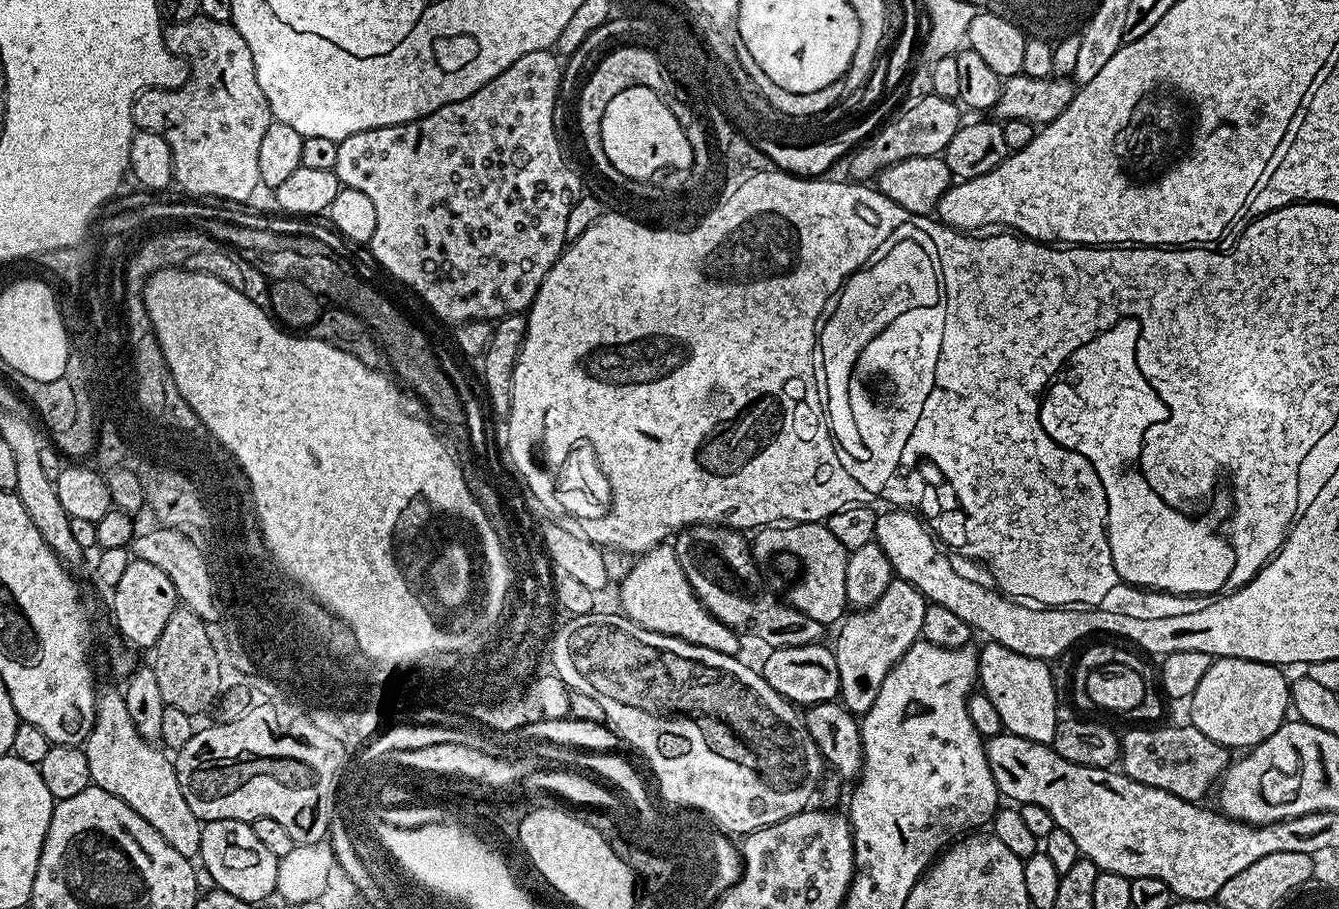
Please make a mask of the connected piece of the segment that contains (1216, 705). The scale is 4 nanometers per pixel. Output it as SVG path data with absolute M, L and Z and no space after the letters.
M1222 656L1213 659L1190 697L1193 728L1229 750L1255 748L1285 724L1290 712L1290 680L1275 664Z

